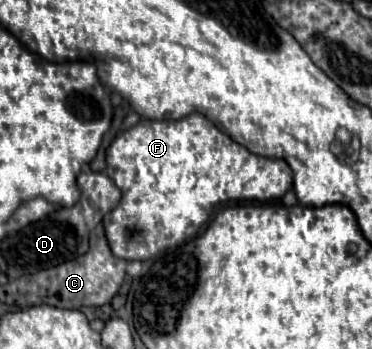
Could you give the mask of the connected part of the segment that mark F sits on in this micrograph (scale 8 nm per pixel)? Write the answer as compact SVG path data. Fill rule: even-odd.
M191 113L179 121L139 121L135 127L121 133L107 149L107 175L121 189L123 197L119 205L103 217L103 225L113 255L125 261L153 259L159 251L195 237L217 203L231 199L273 201L281 199L293 185L293 173L283 159L261 157L247 151L201 113Z

